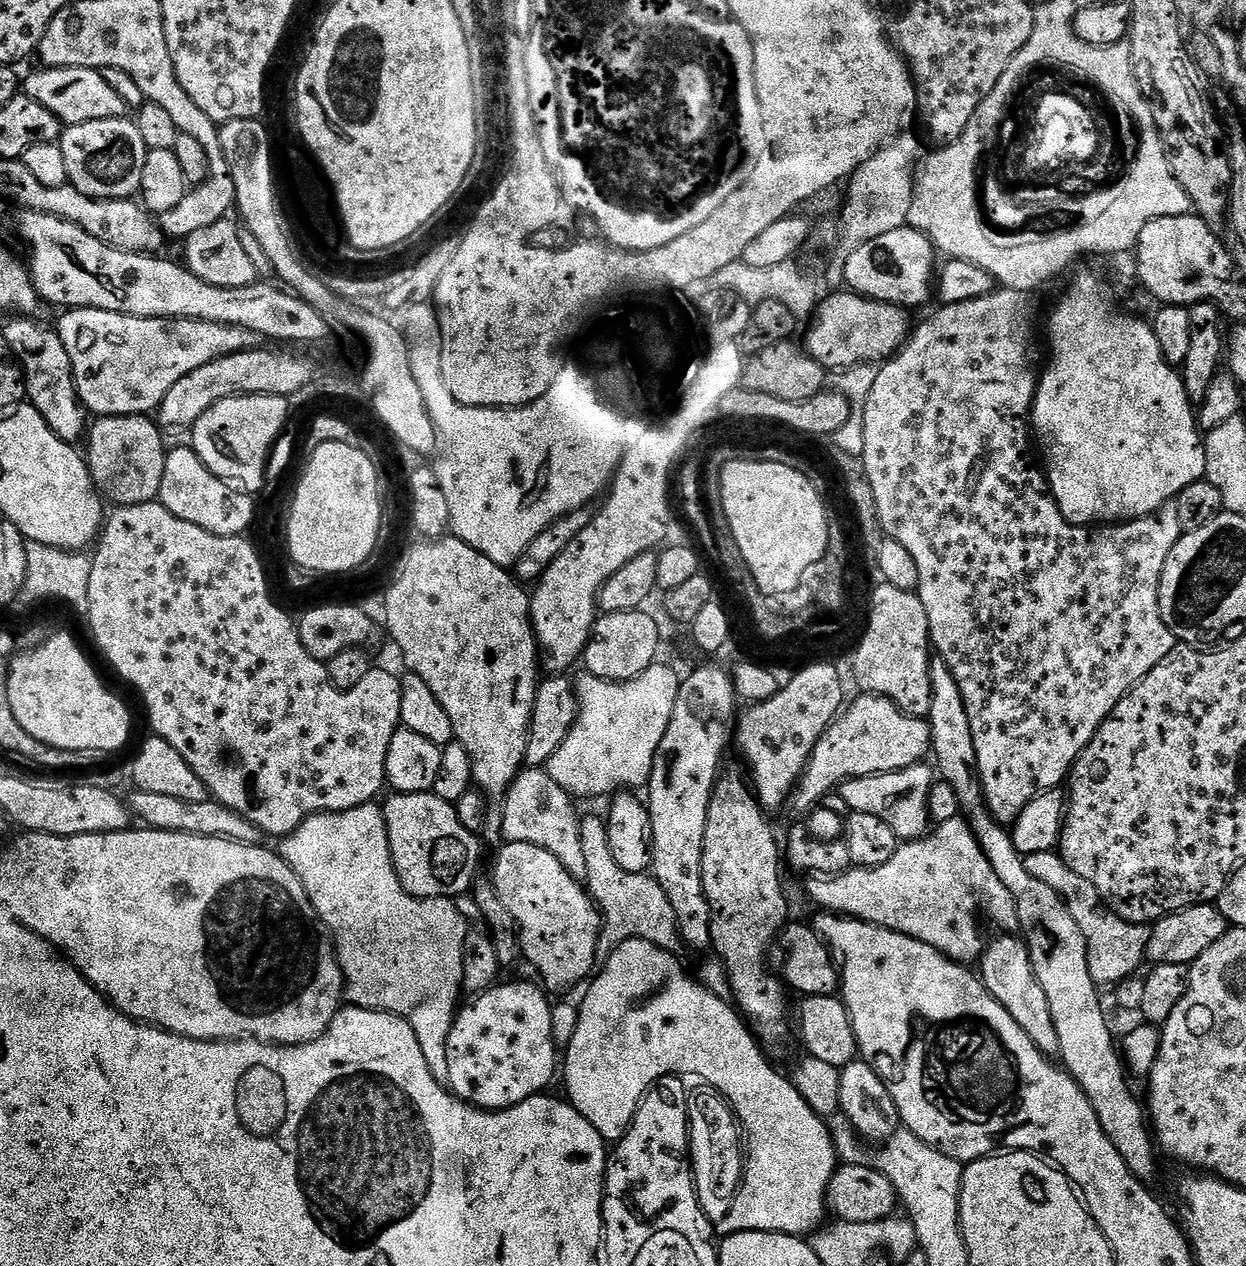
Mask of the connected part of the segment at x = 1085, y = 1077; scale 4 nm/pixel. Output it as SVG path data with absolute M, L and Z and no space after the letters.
M933 659L930 686L932 701L926 719L932 727L931 755L936 756L939 779L954 786L963 815L976 835L978 846L982 846L982 854L986 854L990 866L994 866L994 874L1002 878L1002 886L1006 886L1006 890L1010 890L1010 898L1014 898L1016 923L1024 943L1028 945L1034 974L1038 974L1038 982L1042 982L1042 991L1050 1002L1050 1015L1054 1017L1054 1026L1058 1029L1059 1059L1078 1082L1086 1098L1090 1098L1090 1106L1094 1106L1094 1114L1098 1114L1098 1122L1102 1122L1106 1138L1110 1138L1110 1142L1114 1142L1114 1150L1122 1154L1122 1162L1130 1166L1139 1180L1152 1182L1156 1176L1158 1153L1154 1132L1146 1119L1141 1097L1139 1100L1135 1090L1128 1085L1130 1074L1121 1049L1117 1041L1116 1044L1112 1041L1112 1032L1100 1005L1101 989L1088 969L1088 951L1082 930L1078 930L1078 922L1074 922L1058 894L1026 870L1026 862L1014 846L1011 831L989 812L984 802L984 787L980 781L978 754L974 750L974 734L970 730L966 702L962 702L962 690L958 690L958 682L954 682L954 674L945 660Z

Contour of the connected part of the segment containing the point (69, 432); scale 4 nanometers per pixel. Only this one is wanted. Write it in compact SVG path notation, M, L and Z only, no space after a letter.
M32 314L13 315L7 321L9 324L2 328L2 335L8 342L11 355L20 356L16 358L20 367L24 369L28 387L27 399L31 407L36 408L38 414L42 414L42 418L48 423L50 430L54 430L58 439L75 445L76 440L85 439L86 425L89 423L90 416L80 400L80 391L72 376L70 354L66 354L66 346L62 342L59 331L53 325L51 328L50 325L35 320L36 318Z

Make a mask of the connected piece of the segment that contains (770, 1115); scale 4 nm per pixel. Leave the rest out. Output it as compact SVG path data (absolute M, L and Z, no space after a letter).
M630 939L622 942L612 952L607 953L604 969L600 973L597 971L591 977L592 985L588 988L588 993L584 996L584 1004L579 1005L580 1017L578 1018L578 1030L574 1030L574 1038L566 1045L568 1057L562 1060L562 1080L568 1087L566 1093L567 1099L579 1110L580 1113L596 1127L600 1137L605 1142L619 1142L628 1127L632 1125L632 1120L636 1117L636 1110L640 1106L640 1101L644 1098L644 1093L652 1087L656 1081L661 1080L663 1076L679 1074L683 1068L692 1068L692 1072L704 1072L708 1080L716 1080L732 1100L736 1100L736 1108L740 1108L740 1116L748 1120L748 1132L752 1132L752 1168L748 1168L748 1184L744 1184L744 1196L736 1203L736 1212L724 1224L724 1234L733 1232L784 1232L787 1236L803 1237L805 1234L811 1234L825 1223L824 1212L826 1216L826 1193L830 1178L836 1173L838 1167L838 1157L836 1147L832 1141L832 1136L828 1132L828 1126L825 1117L820 1116L808 1105L806 1098L798 1094L795 1084L787 1075L784 1076L767 1060L761 1041L752 1037L752 1032L746 1025L740 1021L741 1013L729 1001L718 998L710 989L704 987L699 979L684 976L680 969L680 964L675 960L676 957L671 951L662 949L646 940Z

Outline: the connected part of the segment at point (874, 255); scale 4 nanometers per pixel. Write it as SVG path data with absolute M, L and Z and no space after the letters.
M905 226L879 235L859 246L846 263L845 282L859 296L883 304L920 308L934 296L934 273L938 268L938 252L926 233Z

